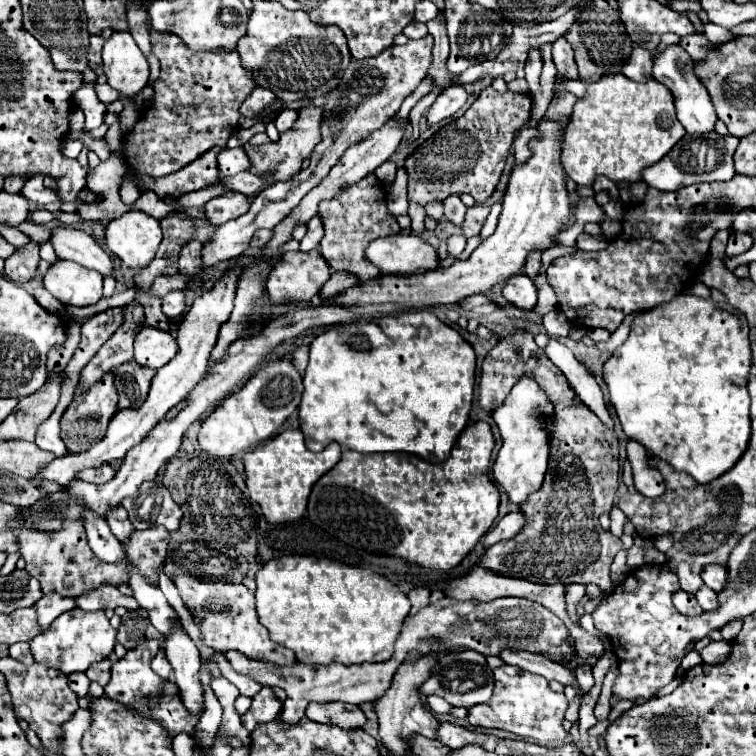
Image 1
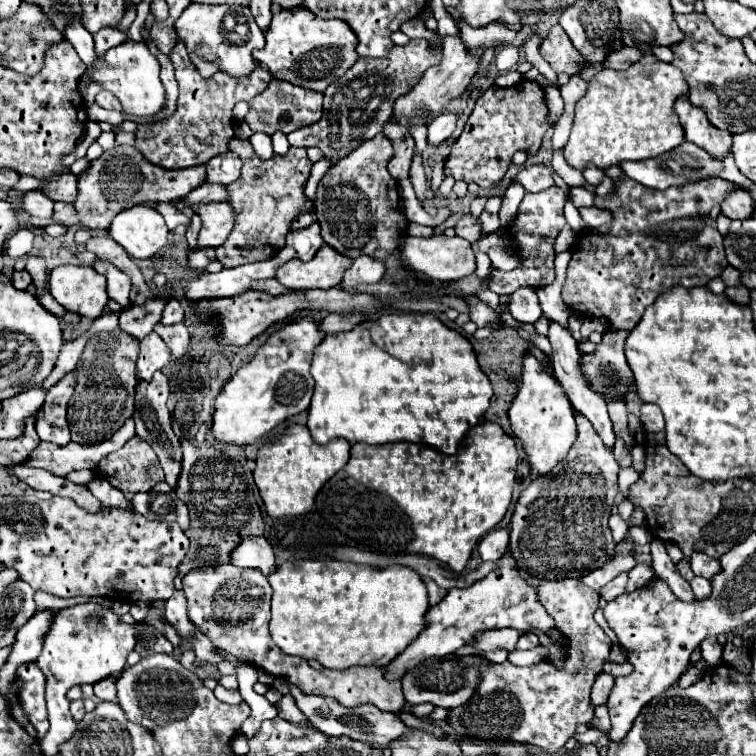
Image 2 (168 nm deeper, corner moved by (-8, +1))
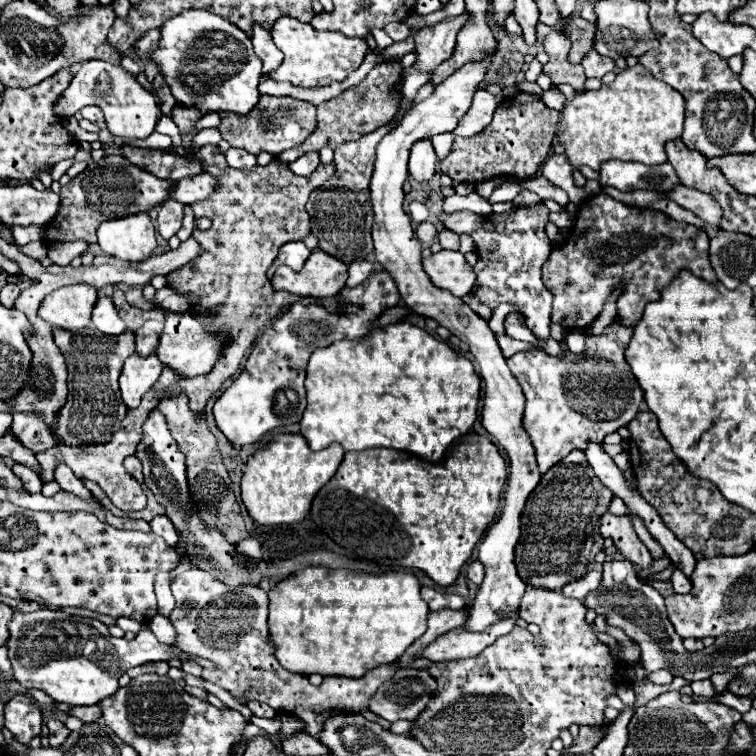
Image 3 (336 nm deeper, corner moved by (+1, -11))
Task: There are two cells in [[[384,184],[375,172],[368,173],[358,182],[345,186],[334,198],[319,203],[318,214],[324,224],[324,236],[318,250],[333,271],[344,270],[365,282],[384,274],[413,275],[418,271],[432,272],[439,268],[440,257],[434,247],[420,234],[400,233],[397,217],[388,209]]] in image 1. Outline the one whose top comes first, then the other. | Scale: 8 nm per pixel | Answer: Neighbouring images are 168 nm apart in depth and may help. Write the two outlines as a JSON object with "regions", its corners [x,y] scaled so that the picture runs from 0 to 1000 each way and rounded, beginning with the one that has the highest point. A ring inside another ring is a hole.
{"regions":[[[[496,228],[487,229],[474,241],[456,246],[442,262],[422,269],[421,283],[429,296],[429,312],[421,331],[440,358],[455,357],[472,364],[474,373],[483,373],[504,362],[497,351],[483,337],[487,324],[504,313],[525,311],[530,300],[525,287],[513,276],[508,243],[497,235]]],[[[546,307],[496,316],[487,324],[483,337],[508,362],[571,360],[581,354],[583,345],[574,327]]]]}

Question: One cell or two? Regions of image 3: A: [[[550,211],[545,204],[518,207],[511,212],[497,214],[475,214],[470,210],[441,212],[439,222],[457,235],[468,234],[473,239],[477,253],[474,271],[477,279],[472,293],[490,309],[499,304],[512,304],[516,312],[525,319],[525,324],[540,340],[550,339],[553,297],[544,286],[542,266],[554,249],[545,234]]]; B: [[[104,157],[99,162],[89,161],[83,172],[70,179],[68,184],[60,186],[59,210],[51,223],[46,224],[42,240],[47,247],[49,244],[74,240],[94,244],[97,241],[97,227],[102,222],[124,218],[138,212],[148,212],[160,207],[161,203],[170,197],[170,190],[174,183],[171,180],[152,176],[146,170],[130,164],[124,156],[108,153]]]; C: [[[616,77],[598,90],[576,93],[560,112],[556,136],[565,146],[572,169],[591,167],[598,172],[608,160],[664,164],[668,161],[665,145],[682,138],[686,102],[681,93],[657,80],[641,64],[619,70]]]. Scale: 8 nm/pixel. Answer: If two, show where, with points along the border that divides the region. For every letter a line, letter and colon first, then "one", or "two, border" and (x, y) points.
A: one
B: one
C: one

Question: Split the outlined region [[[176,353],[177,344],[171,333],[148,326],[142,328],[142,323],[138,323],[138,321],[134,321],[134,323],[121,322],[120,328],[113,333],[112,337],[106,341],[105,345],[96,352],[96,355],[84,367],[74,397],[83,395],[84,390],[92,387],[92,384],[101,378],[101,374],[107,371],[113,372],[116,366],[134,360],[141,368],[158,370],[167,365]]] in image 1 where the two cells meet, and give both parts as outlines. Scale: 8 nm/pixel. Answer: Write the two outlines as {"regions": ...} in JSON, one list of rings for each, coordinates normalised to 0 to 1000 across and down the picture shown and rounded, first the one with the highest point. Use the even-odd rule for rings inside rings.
{"regions":[[[[183,425],[160,426],[159,434],[111,485],[98,525],[110,522],[111,516],[122,512],[122,508],[134,500],[134,495],[142,491],[149,492],[153,484],[176,478],[176,455],[185,435],[188,435],[188,427]]],[[[190,431],[176,455],[176,476],[187,487],[209,489],[221,483],[234,467],[234,455],[226,440]]]]}

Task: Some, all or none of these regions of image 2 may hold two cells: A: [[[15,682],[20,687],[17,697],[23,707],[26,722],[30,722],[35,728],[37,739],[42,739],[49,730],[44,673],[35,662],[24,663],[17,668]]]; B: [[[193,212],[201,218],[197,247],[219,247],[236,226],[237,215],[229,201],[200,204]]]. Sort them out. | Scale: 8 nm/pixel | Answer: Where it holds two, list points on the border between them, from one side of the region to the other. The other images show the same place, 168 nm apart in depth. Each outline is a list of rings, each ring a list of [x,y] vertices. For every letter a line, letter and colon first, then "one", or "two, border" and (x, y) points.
A: one
B: one

